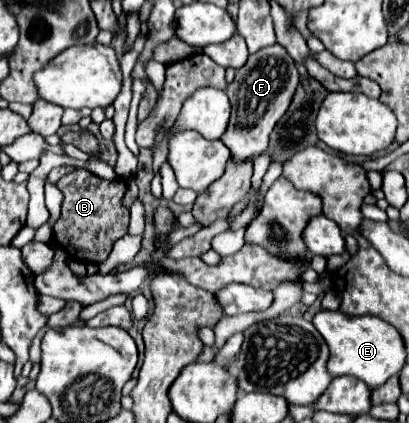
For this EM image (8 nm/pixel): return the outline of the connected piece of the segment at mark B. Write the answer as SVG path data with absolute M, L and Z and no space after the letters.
M74 170L58 180L58 188L64 194L60 218L54 224L56 242L74 258L82 262L104 262L118 238L128 232L130 210L122 204L126 194L124 180L102 180L86 170Z

